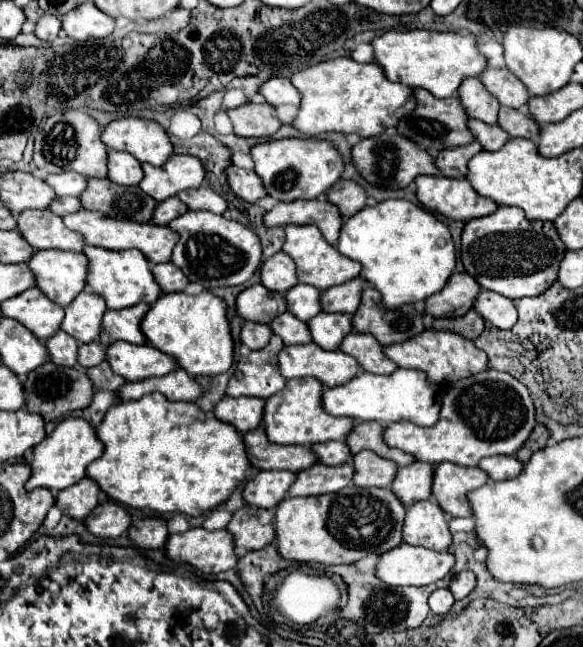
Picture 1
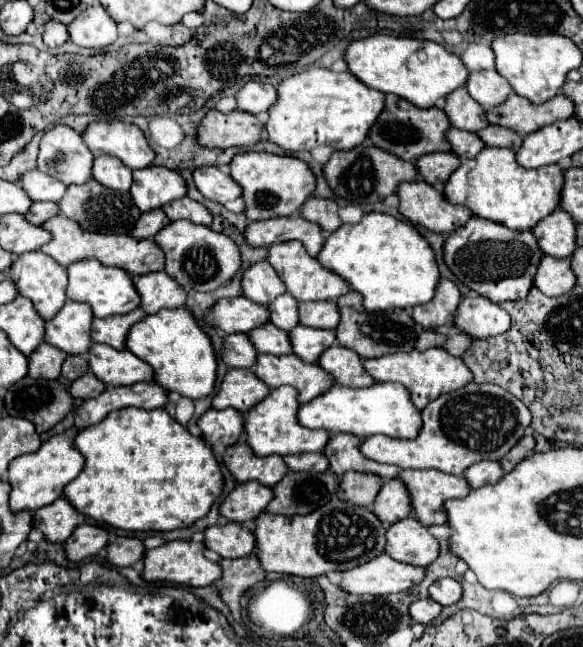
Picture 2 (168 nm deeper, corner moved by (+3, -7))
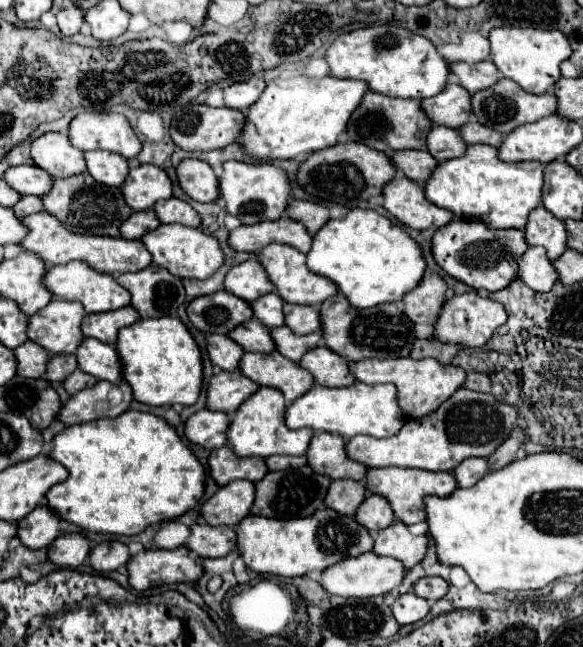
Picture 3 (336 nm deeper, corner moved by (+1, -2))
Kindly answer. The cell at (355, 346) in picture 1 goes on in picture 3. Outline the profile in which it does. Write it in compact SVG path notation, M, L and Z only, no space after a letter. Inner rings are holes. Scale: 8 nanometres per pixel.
M323 345L307 351L299 365L313 373L315 383L325 387L347 387L355 383L349 371L349 363L343 357L335 355L335 351L327 351L327 347Z

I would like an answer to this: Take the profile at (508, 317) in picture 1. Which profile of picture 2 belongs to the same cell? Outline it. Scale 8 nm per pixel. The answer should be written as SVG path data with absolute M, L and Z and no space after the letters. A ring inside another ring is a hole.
M483 296L463 298L455 314L455 328L471 338L497 336L501 332L507 332L509 326L509 314L499 304Z

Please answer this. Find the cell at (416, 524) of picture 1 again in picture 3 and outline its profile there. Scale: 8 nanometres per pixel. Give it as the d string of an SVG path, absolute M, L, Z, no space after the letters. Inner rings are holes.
M393 523L383 531L377 531L373 553L389 555L403 561L405 569L417 565L427 553L429 537L427 535L411 535L405 523Z

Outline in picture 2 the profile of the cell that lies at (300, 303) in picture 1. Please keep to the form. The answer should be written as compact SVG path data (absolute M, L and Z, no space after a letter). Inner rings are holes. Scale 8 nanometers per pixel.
M289 294L277 296L269 306L269 322L285 332L297 326L297 300L293 300Z

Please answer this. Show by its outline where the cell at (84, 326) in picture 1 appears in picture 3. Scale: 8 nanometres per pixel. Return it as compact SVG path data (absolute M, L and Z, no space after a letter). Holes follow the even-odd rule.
M53 299L47 307L29 317L27 335L51 355L75 353L83 341L83 333L79 331L83 315L81 303Z

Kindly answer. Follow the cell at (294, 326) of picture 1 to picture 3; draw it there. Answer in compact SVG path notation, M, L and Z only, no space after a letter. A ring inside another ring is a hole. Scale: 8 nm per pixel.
M251 319L239 327L235 327L229 337L237 341L245 351L253 353L273 353L275 341L271 339L271 331L259 323L259 319Z

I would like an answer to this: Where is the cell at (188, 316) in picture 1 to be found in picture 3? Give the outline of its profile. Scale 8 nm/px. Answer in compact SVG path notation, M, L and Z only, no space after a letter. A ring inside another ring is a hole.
M179 317L139 319L123 327L117 339L123 363L123 377L133 389L133 397L147 405L193 405L203 387L201 349Z

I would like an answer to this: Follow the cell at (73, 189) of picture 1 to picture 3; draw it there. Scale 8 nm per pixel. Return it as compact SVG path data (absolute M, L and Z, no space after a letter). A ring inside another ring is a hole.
M19 165L5 171L5 181L21 195L43 195L51 189L53 177L47 175L41 167L35 165Z

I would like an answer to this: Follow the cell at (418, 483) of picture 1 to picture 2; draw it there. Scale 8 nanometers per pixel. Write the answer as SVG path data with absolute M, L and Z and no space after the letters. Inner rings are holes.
M397 478L385 482L373 502L373 514L383 524L395 524L409 516L409 496L405 496L405 488Z

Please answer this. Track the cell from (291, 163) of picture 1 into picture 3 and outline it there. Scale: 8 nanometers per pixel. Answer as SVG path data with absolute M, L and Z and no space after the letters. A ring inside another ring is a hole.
M225 161L223 173L219 177L219 191L225 199L225 209L239 217L241 223L253 225L261 221L275 221L285 215L287 201L291 195L291 183L285 169L273 163L243 163L243 161Z

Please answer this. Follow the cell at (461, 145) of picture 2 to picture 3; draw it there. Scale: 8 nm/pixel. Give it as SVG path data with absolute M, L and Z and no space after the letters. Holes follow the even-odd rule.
M435 125L433 131L427 135L427 149L437 161L447 161L465 155L467 143L463 143L463 137L457 129Z

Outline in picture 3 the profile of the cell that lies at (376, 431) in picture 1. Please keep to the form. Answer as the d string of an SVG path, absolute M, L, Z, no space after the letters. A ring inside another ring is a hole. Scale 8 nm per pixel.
M315 433L307 451L307 459L315 473L329 475L331 479L363 481L363 475L369 471L369 467L363 467L363 463L347 459L347 441L339 435Z

